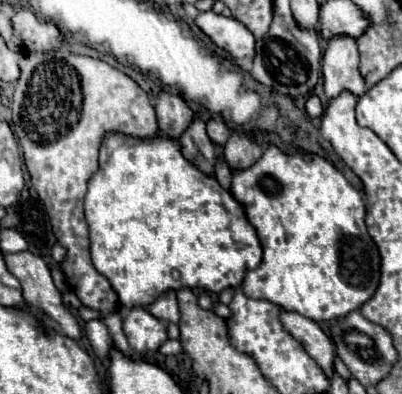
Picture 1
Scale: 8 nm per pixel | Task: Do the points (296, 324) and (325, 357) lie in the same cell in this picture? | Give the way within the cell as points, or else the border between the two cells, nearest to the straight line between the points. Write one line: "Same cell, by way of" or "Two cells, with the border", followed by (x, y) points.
Same cell, by way of (306, 325)

